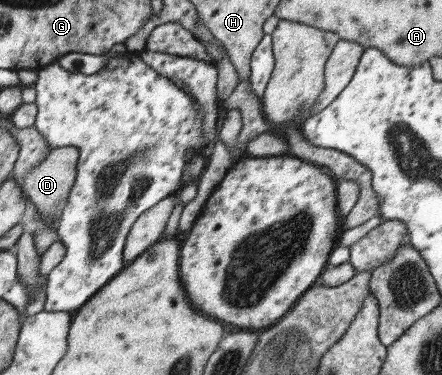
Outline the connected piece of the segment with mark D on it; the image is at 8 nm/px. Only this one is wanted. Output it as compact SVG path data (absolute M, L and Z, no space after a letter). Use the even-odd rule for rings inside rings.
M75 147L51 148L47 156L33 166L25 178L23 178L23 192L37 212L47 223L56 223L62 209L67 205L67 197L76 180L77 164L79 161L79 149Z

